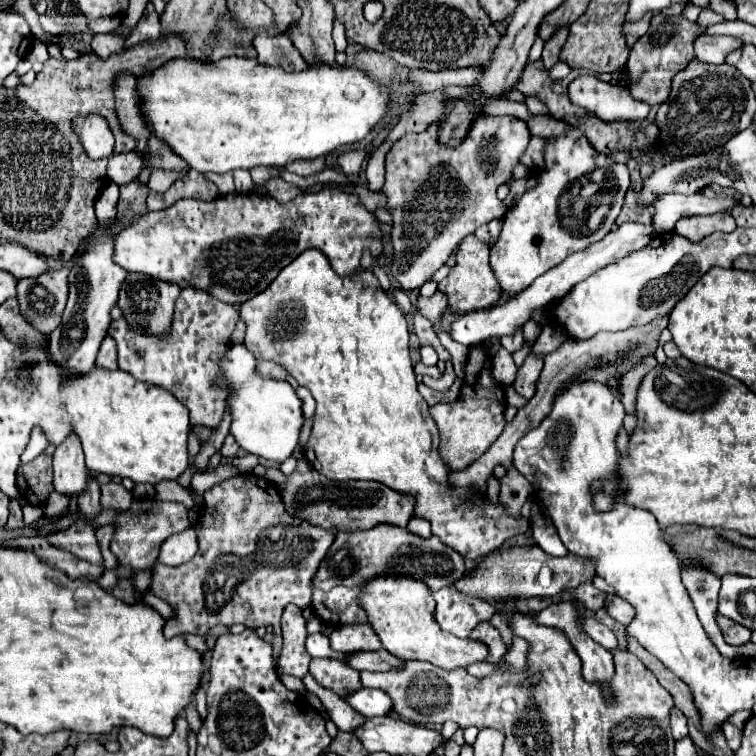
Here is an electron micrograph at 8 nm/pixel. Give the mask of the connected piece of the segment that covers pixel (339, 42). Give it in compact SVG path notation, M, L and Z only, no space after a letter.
M334 23L334 31L332 31L334 43L336 43L336 51L346 51L346 35L344 35L344 27L340 23Z

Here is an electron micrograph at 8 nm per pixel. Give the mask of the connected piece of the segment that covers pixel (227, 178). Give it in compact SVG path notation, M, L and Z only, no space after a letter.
M204 173L204 177L212 183L216 183L216 187L220 189L222 195L228 195L234 191L234 181L232 181L232 173L224 173L224 175L216 175L216 173Z

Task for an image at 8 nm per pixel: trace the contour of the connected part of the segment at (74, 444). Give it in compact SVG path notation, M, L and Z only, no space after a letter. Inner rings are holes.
M68 437L54 451L54 491L64 493L66 497L78 497L88 481L96 481L104 485L110 481L108 475L92 475L84 463L84 453L78 437Z

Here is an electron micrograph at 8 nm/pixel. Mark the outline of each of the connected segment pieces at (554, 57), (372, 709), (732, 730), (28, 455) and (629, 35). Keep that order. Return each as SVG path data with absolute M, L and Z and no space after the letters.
M568 27L558 29L558 33L554 33L551 39L548 40L548 45L544 45L541 57L546 69L550 70L552 67L554 67L554 65L556 65L556 63L558 63L560 53L562 53L562 47L564 47L564 43L566 43L568 35Z
M360 687L356 693L352 693L352 697L346 697L344 701L364 717L386 715L392 707L392 701L384 691L370 687Z
M732 723L722 725L722 731L724 731L726 739L728 739L728 745L736 751L736 749L740 747L740 741L742 741L742 731L740 731L740 729L736 729Z
M34 427L34 429L32 429L28 446L21 455L21 463L26 464L32 461L35 457L40 455L48 445L48 440L46 439L42 429L40 427Z
M646 15L644 19L640 19L640 21L636 21L636 23L626 23L626 25L624 25L624 37L626 37L626 47L628 47L628 49L648 31L650 19L652 19L652 15Z

